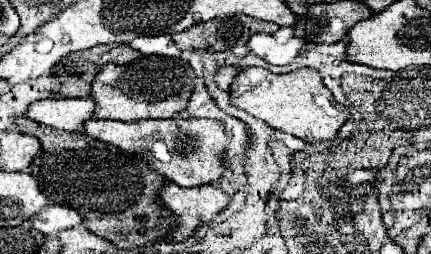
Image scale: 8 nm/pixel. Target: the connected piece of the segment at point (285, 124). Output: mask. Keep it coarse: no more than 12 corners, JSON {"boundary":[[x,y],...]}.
{"boundary":[[242,68],[230,104],[310,144],[350,118],[312,68]]}

